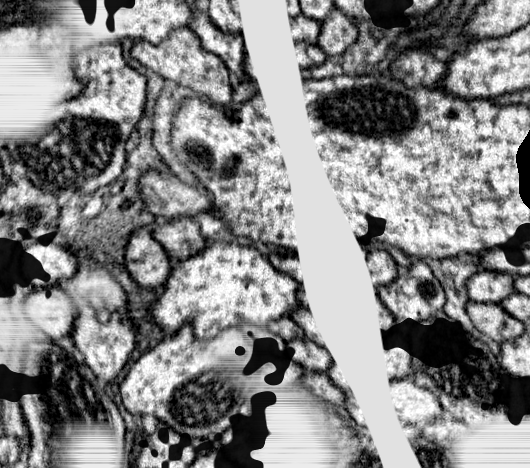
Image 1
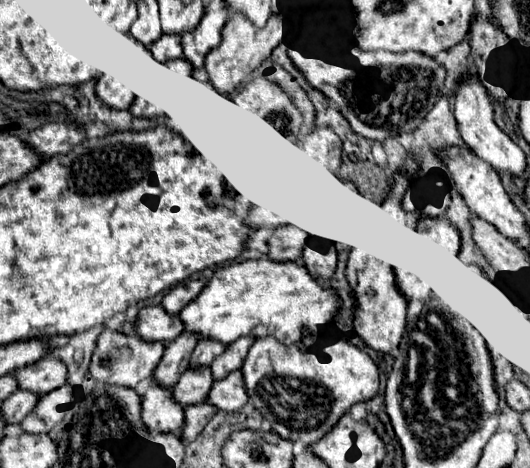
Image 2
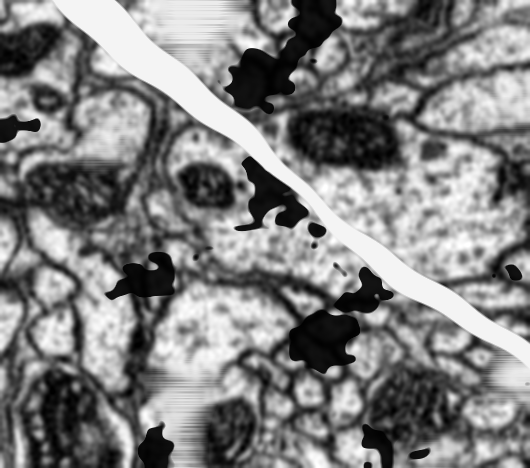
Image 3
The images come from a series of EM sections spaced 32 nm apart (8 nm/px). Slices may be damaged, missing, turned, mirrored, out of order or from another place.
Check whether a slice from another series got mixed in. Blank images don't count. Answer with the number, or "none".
none

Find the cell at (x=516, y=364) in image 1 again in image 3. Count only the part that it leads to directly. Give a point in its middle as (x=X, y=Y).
(x=496, y=410)

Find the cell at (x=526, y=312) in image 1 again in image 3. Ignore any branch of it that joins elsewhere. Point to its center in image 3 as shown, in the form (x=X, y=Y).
(x=481, y=358)

